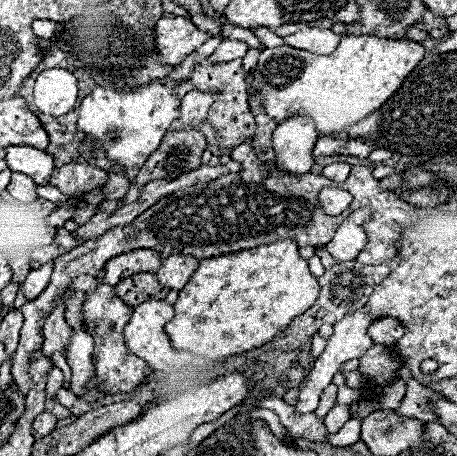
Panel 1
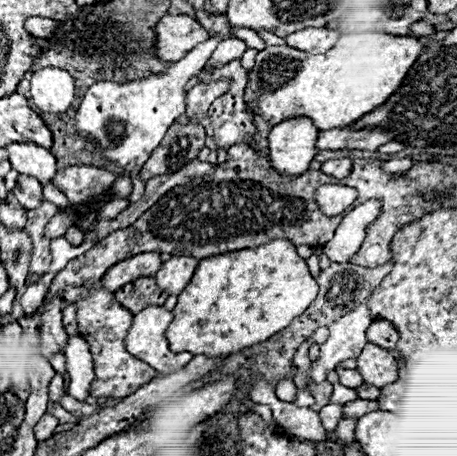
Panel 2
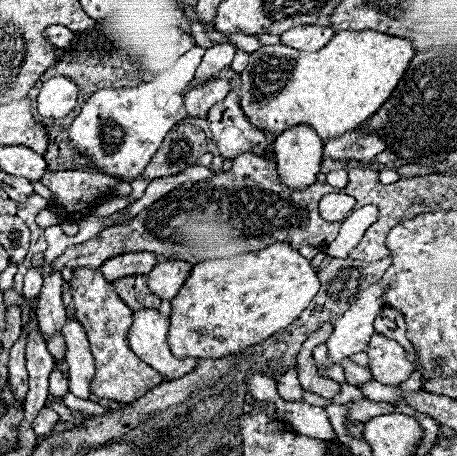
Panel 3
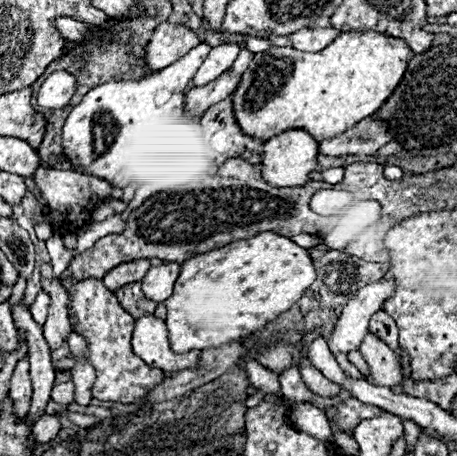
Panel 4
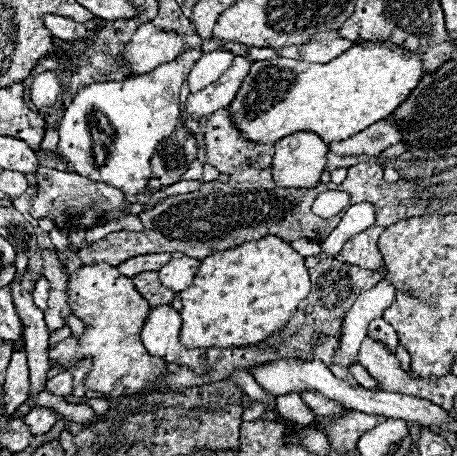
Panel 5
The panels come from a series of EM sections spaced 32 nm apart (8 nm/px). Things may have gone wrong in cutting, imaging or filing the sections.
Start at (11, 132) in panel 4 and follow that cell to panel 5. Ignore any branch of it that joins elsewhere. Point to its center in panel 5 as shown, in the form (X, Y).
(5, 112)

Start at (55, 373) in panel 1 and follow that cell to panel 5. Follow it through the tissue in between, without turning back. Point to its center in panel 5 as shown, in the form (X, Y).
(62, 385)

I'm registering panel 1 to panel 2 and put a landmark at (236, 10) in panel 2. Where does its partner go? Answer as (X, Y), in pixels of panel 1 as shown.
(234, 12)

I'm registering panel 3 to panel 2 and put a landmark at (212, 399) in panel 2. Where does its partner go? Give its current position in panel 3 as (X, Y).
(219, 402)

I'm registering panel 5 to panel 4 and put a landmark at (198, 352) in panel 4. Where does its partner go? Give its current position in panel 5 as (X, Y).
(203, 350)

